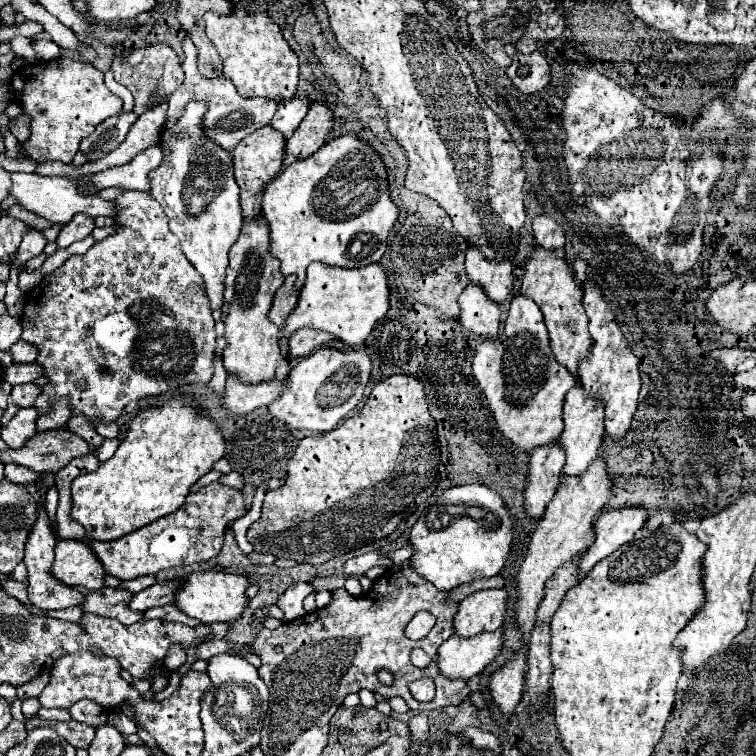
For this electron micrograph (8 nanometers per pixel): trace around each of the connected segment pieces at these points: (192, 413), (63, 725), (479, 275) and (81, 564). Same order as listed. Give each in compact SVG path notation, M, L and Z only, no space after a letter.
M171 398L147 406L145 410L139 410L137 416L131 420L127 436L119 444L113 458L103 462L95 472L75 478L71 486L73 492L71 516L73 520L85 526L87 536L91 540L117 540L183 506L191 486L201 476L211 472L213 464L221 460L223 454L225 454L225 438L219 426L203 410L199 410L199 404L195 400Z
M29 718L25 722L27 730L35 728L35 726L43 726L43 724L51 724L51 728L55 728L55 732L59 732L59 736L63 736L71 746L75 748L89 748L91 740L95 738L95 728L87 726L87 724L79 724L77 720L69 720L69 722L55 722L55 720L39 720L39 718Z
M475 244L467 248L465 268L471 282L483 284L485 292L495 302L503 302L513 290L513 264L505 262L491 262L487 260Z
M59 540L55 548L53 576L67 586L85 586L87 590L99 590L105 584L105 568L95 558L91 546L85 540Z

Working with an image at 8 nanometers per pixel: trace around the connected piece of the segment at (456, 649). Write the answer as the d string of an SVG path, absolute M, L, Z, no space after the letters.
M503 630L481 632L471 638L451 636L439 648L439 668L453 680L469 680L481 674L503 650Z

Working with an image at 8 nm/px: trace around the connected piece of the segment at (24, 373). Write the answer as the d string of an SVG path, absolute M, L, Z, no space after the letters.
M31 362L31 364L13 364L13 366L5 368L3 380L7 380L11 386L15 386L15 384L35 382L41 376L45 376L43 366L37 364L37 362Z

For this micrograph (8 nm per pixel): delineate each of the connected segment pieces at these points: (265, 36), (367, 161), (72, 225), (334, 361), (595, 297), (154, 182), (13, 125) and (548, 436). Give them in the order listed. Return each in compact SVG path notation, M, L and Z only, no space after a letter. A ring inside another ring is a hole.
M241 12L229 14L205 14L207 36L215 44L223 60L223 74L235 84L243 98L273 98L289 100L297 88L299 58L281 34L281 28L263 12Z
M345 134L327 138L325 146L311 158L289 164L269 186L263 200L263 214L271 228L271 254L281 260L283 276L295 274L297 288L305 284L305 270L311 262L325 262L341 268L359 268L381 260L389 246L389 234L397 222L399 208L391 200L387 166L383 156L357 136Z
M87 214L73 216L73 220L67 222L67 224L61 228L61 232L59 232L59 236L57 236L57 246L59 246L59 248L67 248L69 244L73 244L73 242L77 242L77 240L87 238L87 236L93 232L93 228L95 228L95 220L89 218Z
M319 348L315 354L299 360L289 372L289 386L269 412L291 424L293 428L309 428L311 432L333 430L363 400L373 362L361 350L341 352L337 348Z
M587 280L583 284L585 298L583 306L589 316L589 332L593 340L593 348L589 358L579 362L579 382L585 390L591 390L597 394L603 404L605 404L605 436L611 438L621 438L631 426L631 418L637 408L637 398L639 398L639 388L641 388L641 378L639 371L639 360L632 353L623 332L621 332L615 314L607 302L607 298L601 294L599 286L593 280Z
M189 102L173 128L177 138L163 138L159 142L163 162L159 168L149 172L147 194L163 206L171 232L181 242L187 260L203 276L211 308L217 310L223 302L223 276L229 260L227 254L235 242L235 234L239 234L243 214L239 206L239 186L233 176L233 156L215 144L201 128L205 110L207 102ZM181 132L187 134L183 136Z
M21 114L21 116L17 116L17 118L11 118L9 130L11 130L11 134L17 138L17 142L27 140L27 136L29 136L29 124L31 124L31 118L29 118L27 114Z
M515 294L503 332L495 340L481 342L475 352L473 376L489 400L497 428L523 452L557 440L563 432L563 400L577 380L551 352L539 306L531 298Z

